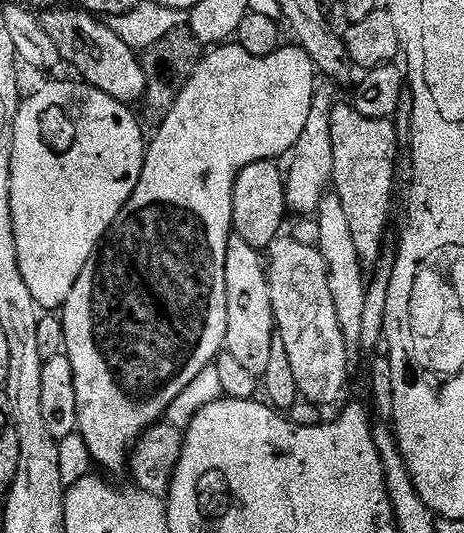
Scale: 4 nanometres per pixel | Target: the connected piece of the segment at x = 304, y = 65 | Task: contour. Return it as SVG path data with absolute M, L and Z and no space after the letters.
M220 45L209 50L201 58L196 72L182 89L174 109L155 128L156 136L151 136L144 152L142 177L138 177L138 185L126 201L126 205L118 213L112 228L103 243L96 248L92 260L82 269L70 297L64 302L62 318L64 320L64 350L70 357L70 365L74 365L74 389L78 393L78 432L85 439L86 446L92 454L93 464L105 467L108 471L116 471L127 464L130 459L130 448L136 440L150 427L155 427L168 415L168 407L202 373L202 369L213 366L217 355L225 350L226 337L226 245L234 234L232 229L232 198L238 173L246 169L246 165L257 163L263 159L279 160L279 155L287 156L295 147L298 137L302 137L302 129L306 125L306 117L310 117L312 98L318 90L318 70L314 61L299 45L281 46L280 50L266 57L254 57L246 53L238 45Z

